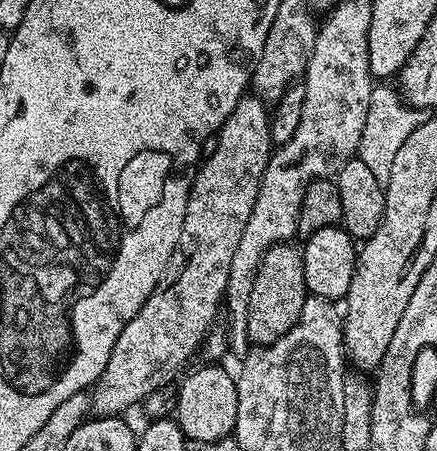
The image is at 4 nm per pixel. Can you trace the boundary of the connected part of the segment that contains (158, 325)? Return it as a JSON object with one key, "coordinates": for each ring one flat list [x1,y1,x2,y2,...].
{"coordinates":[[245,96,217,132,217,148,213,156,202,159,198,167,185,208,181,240,177,240,177,248,169,260,163,278,149,300,145,300,137,316,133,316,133,320,125,324,121,336,117,336,117,344,113,344,109,364,105,364,105,372,95,381,90,391,91,409,96,415,119,416,124,413,122,410,127,410,130,406,138,407,152,392,164,389,170,383,167,381,194,356,195,349,210,332,215,317,218,314,220,317,223,293,229,280,229,264,233,264,233,251,241,241,245,224,249,224,249,212,253,212,253,204,257,204,261,176,272,153,268,103,258,96]]}

